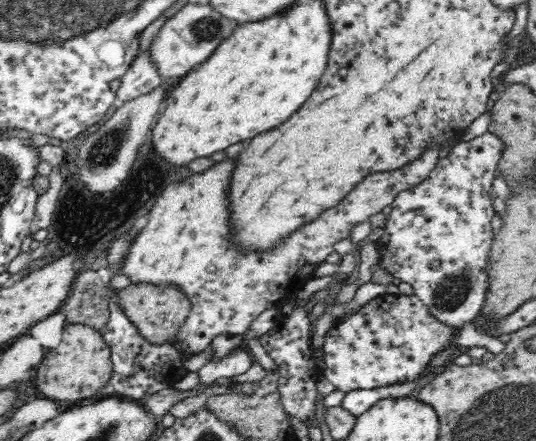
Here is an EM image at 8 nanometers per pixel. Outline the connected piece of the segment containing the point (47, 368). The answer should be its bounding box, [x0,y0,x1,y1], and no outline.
[36,323,113,403]

